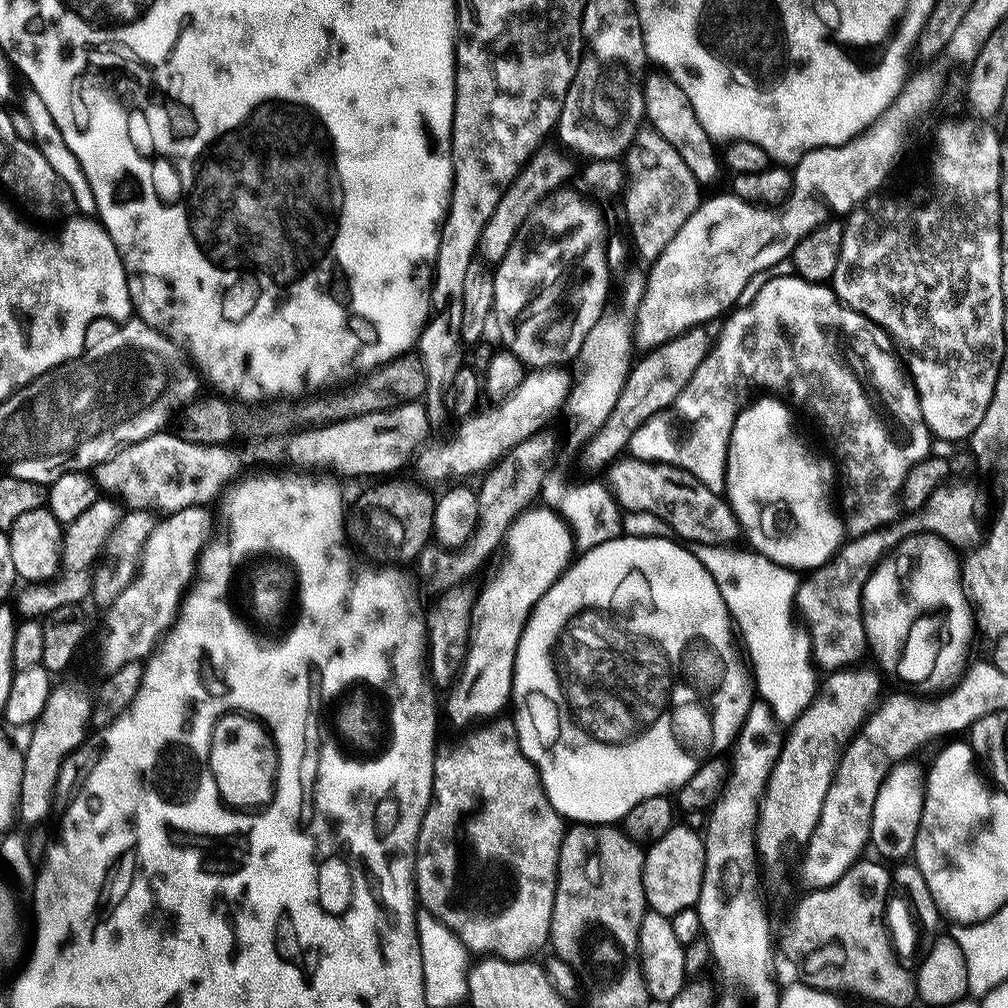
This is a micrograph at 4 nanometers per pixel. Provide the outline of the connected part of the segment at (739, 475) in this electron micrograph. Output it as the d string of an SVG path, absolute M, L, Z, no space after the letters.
M780 398L764 399L753 399L736 419L728 443L726 499L755 551L784 568L820 568L845 543L844 526L828 501L815 458L792 429L789 405Z

